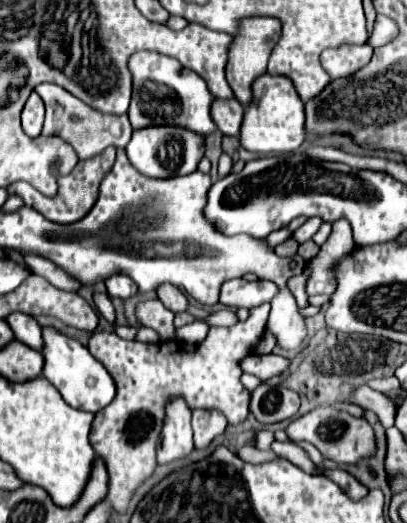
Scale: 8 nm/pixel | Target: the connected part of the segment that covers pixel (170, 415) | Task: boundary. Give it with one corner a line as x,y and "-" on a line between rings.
175,398
167,404
167,418
161,432
161,444
157,450
159,464
171,464
183,460
193,452
191,410
183,398

